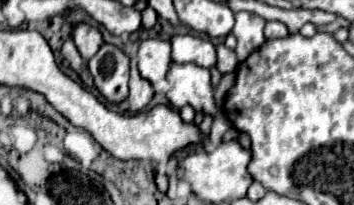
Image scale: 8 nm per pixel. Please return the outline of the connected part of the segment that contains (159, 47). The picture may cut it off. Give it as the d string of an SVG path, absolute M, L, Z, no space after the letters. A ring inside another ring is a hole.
M145 39L137 51L139 71L151 83L165 79L171 63L171 45L165 39Z

